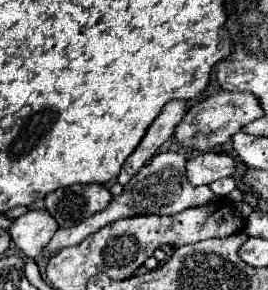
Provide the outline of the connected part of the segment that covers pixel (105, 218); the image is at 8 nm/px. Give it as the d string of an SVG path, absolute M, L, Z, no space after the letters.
M164 151L164 153L158 153L148 165L144 165L138 175L134 175L124 185L124 191L118 197L112 197L112 201L108 203L108 209L94 213L92 217L86 217L84 221L80 221L80 225L72 225L68 229L58 229L54 239L46 247L46 251L56 253L62 247L78 245L82 239L86 239L88 235L92 235L92 233L100 231L102 227L114 223L116 219L134 217L134 215L160 215L160 213L172 215L172 213L184 211L188 207L198 207L198 205L210 203L214 199L218 199L218 197L210 191L210 187L194 187L188 183L188 179L186 179L186 155L184 153Z

